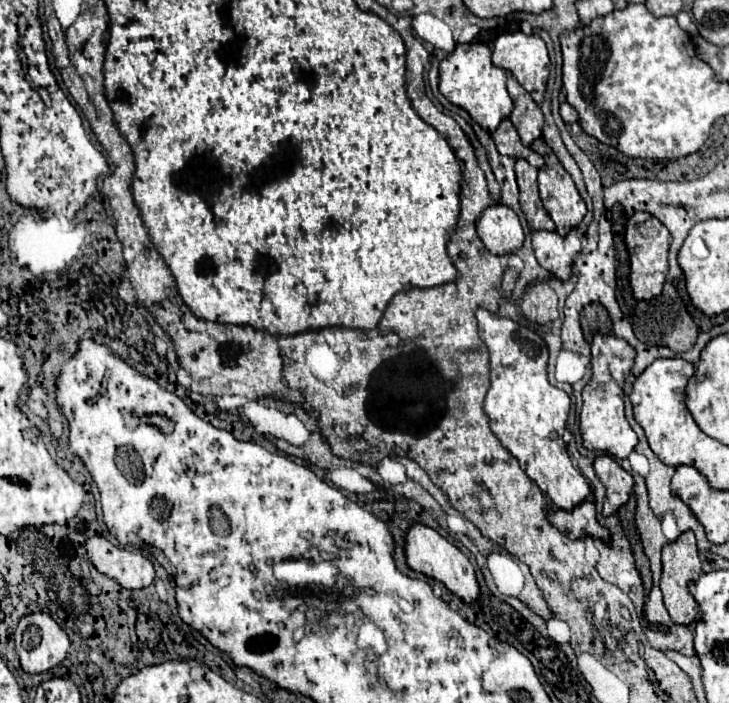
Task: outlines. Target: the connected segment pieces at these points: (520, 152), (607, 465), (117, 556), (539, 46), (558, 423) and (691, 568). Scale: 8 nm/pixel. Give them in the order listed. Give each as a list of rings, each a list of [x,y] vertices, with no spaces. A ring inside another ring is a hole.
[[[502,119],[498,129],[492,133],[492,139],[494,139],[494,143],[502,155],[510,155],[516,159],[522,157],[536,169],[540,169],[540,165],[544,165],[544,159],[538,153],[534,153],[530,147],[522,145],[522,141],[520,141],[514,125],[510,123],[510,119]]]
[[[600,455],[594,461],[594,469],[596,469],[600,481],[606,485],[606,501],[604,501],[602,515],[608,517],[612,513],[616,513],[630,499],[634,479],[628,471],[624,471],[618,465],[618,461],[612,455]]]
[[[94,535],[86,539],[86,553],[100,573],[126,589],[144,589],[156,577],[152,563],[138,549],[116,547],[106,537]]]
[[[522,31],[500,35],[494,43],[492,63],[496,67],[508,69],[518,79],[518,83],[532,95],[532,99],[536,103],[542,103],[544,93],[546,93],[548,75],[550,75],[550,57],[548,57],[548,51],[546,51],[546,43],[542,41],[540,35],[524,35]]]
[[[486,309],[476,311],[478,331],[490,351],[490,389],[484,409],[490,417],[492,431],[500,443],[520,461],[526,475],[550,497],[550,501],[564,511],[572,511],[592,493],[588,479],[574,467],[566,443],[562,441],[570,397],[550,385],[546,377],[548,347],[542,337],[512,319],[494,317]]]
[[[684,531],[674,543],[668,543],[662,549],[662,581],[660,581],[660,589],[664,593],[664,605],[672,617],[674,623],[680,625],[690,625],[696,619],[698,613],[698,605],[694,601],[694,597],[688,591],[688,583],[692,579],[698,579],[702,573],[702,563],[698,557],[698,549],[696,549],[696,539],[692,531]]]

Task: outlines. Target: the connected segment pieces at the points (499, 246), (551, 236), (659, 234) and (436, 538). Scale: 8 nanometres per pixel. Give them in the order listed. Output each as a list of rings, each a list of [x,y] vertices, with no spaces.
[[[490,205],[478,221],[478,233],[486,249],[494,255],[508,255],[520,249],[524,231],[518,215],[506,205]]]
[[[576,229],[568,231],[566,237],[558,231],[534,231],[532,247],[540,265],[558,279],[566,281],[572,273],[572,261],[582,249],[582,241]]]
[[[634,213],[626,225],[626,247],[630,253],[630,285],[636,299],[652,299],[662,293],[668,273],[668,247],[672,243],[670,231],[650,213]]]
[[[412,525],[408,529],[406,535],[406,559],[408,565],[416,571],[416,573],[424,573],[436,581],[442,581],[454,595],[458,595],[460,599],[464,599],[466,603],[478,601],[480,599],[480,585],[476,579],[476,571],[472,567],[472,563],[468,561],[468,557],[464,553],[460,553],[452,543],[448,543],[442,535],[438,535],[434,529],[426,527],[426,525]]]

